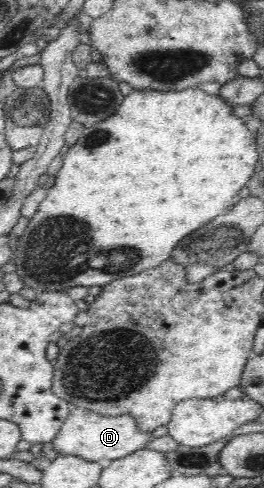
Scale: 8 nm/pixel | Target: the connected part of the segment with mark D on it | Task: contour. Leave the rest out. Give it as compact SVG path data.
M76 406L70 407L70 415L61 426L59 433L52 441L52 447L59 455L77 455L87 461L102 463L107 467L114 459L121 459L147 447L151 441L151 432L143 431L133 415L123 413L117 416L98 415Z

